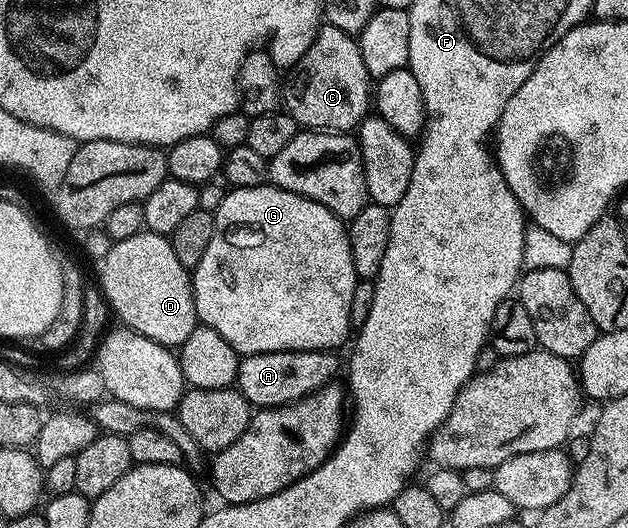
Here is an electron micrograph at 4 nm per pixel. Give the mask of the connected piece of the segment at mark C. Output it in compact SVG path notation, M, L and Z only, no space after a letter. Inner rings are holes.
M324 23L313 38L309 50L290 69L281 88L285 111L303 130L350 133L358 129L373 104L373 78L365 70L359 41L352 33Z

